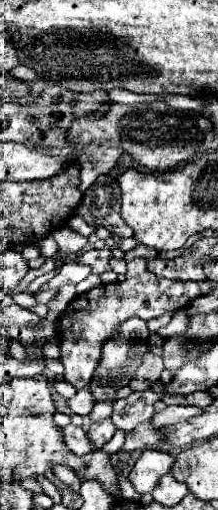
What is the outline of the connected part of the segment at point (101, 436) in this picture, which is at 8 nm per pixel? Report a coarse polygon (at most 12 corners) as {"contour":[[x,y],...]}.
{"contour":[[107,419],[91,423],[87,433],[101,447],[113,437],[115,425]]}

